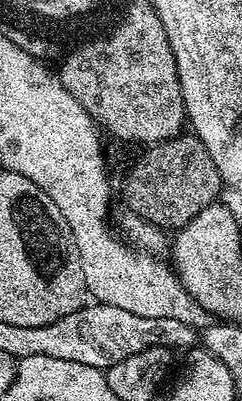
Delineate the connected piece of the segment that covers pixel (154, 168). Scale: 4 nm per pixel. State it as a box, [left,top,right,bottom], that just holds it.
[122,134,224,230]

